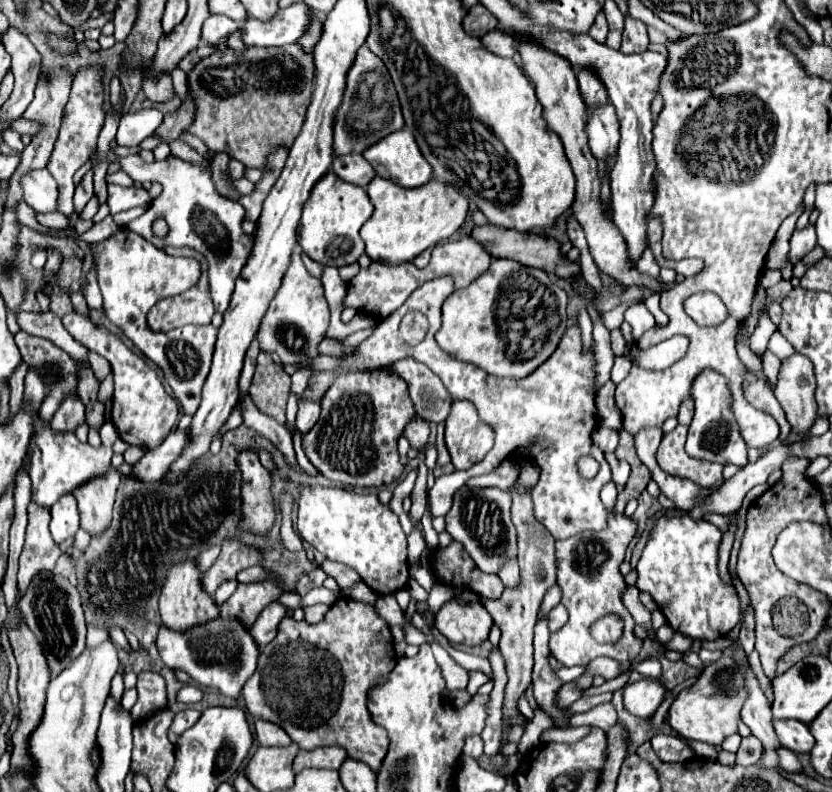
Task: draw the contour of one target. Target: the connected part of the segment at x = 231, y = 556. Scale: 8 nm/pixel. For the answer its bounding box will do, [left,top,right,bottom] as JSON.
[201,538,263,594]

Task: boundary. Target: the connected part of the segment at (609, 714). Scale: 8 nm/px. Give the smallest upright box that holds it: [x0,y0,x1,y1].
[567,702,617,732]

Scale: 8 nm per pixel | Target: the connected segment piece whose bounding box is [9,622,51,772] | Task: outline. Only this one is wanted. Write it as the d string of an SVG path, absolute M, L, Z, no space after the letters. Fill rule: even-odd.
M21 622L21 628L19 630L13 630L9 632L9 642L11 642L11 648L13 648L13 654L15 654L15 660L19 664L19 684L17 684L17 690L19 690L19 726L17 730L13 732L13 754L11 754L11 770L15 768L23 768L25 772L31 770L31 756L27 756L27 736L31 732L31 728L35 728L35 724L39 724L39 720L43 718L43 696L47 692L47 684L49 684L49 668L47 668L47 662L43 658L43 652L41 652L41 646L39 642L35 640L35 636L31 634L31 630Z

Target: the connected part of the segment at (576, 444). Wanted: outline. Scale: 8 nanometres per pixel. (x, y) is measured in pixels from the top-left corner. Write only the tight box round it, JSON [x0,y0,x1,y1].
[299,278,611,540]

